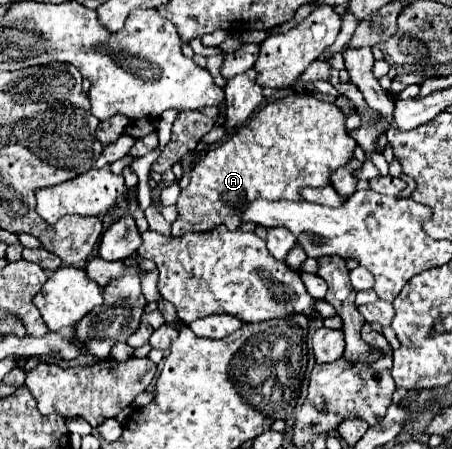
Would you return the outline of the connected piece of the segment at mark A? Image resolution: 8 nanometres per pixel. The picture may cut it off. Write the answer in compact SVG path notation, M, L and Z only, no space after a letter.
M290 95L280 101L268 103L252 119L248 119L226 143L202 155L190 173L190 185L178 197L180 217L172 223L172 235L188 231L210 231L224 223L228 229L238 229L240 211L248 201L262 199L298 199L302 187L324 187L328 175L352 159L356 141L346 131L346 117L334 103L324 103L312 95Z

